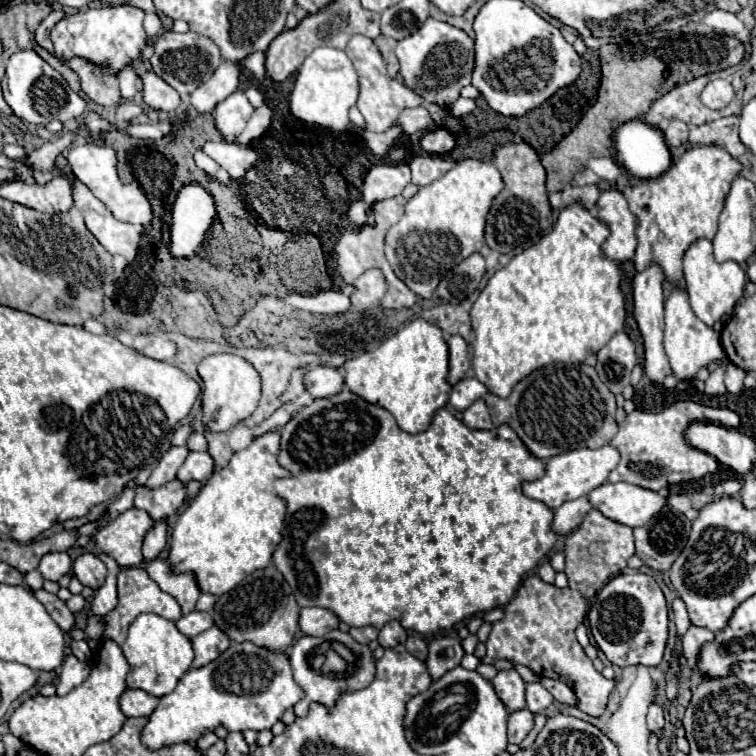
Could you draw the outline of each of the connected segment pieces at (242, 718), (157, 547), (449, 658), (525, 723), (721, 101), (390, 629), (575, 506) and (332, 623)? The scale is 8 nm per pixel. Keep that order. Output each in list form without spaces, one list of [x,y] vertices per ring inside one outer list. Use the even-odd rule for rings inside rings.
[[[233,643],[225,653],[203,667],[193,667],[179,681],[173,695],[163,695],[159,707],[151,713],[143,729],[143,743],[149,749],[159,749],[171,743],[195,743],[199,737],[217,729],[225,731],[263,731],[271,729],[285,709],[305,697],[305,691],[295,683],[291,663],[285,653],[259,647],[255,643]]]
[[[159,521],[145,535],[145,541],[143,541],[143,557],[145,557],[145,561],[151,561],[151,559],[159,557],[159,553],[165,549],[165,541],[167,541],[167,531],[165,529],[167,529],[165,521]]]
[[[437,637],[429,643],[429,661],[427,667],[431,671],[433,679],[439,679],[441,675],[445,675],[447,671],[455,669],[461,659],[463,659],[465,651],[461,647],[459,639],[453,637]]]
[[[521,709],[521,711],[513,711],[509,715],[509,723],[507,723],[507,735],[509,735],[509,743],[521,743],[529,731],[535,725],[535,715],[529,709]]]
[[[715,79],[701,93],[701,101],[711,109],[727,107],[733,97],[735,93],[733,93],[733,85],[729,83],[729,79]]]
[[[389,621],[381,631],[379,631],[379,645],[381,647],[395,647],[399,643],[405,643],[407,631],[399,621]]]
[[[579,497],[573,501],[563,503],[559,509],[555,509],[555,519],[553,519],[553,529],[559,535],[567,535],[573,529],[579,527],[579,523],[583,521],[583,517],[593,509],[593,505],[589,503],[587,497]]]
[[[303,607],[299,615],[299,627],[305,635],[325,635],[331,629],[337,629],[339,617],[325,607]]]

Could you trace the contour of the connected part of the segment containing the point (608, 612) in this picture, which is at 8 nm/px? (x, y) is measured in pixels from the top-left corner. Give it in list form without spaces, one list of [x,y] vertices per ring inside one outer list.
[[[621,573],[613,577],[599,593],[589,609],[589,629],[595,637],[597,647],[605,657],[617,665],[645,665],[657,667],[663,661],[663,651],[667,645],[667,601],[651,575],[645,573]]]

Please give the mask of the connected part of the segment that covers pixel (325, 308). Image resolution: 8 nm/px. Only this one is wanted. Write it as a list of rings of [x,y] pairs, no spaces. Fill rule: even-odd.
[[[319,291],[313,295],[289,293],[285,297],[285,303],[289,303],[295,309],[315,313],[315,315],[337,315],[349,309],[349,297],[343,295],[341,291]]]

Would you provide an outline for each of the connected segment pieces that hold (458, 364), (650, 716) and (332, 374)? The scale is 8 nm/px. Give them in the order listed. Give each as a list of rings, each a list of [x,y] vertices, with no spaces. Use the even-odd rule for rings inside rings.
[[[451,335],[447,345],[449,345],[449,383],[455,385],[459,379],[463,379],[469,373],[471,353],[469,353],[469,345],[461,335]]]
[[[651,703],[649,705],[649,713],[647,713],[647,727],[649,731],[659,731],[663,727],[665,719],[663,719],[663,707],[659,703]]]
[[[319,365],[305,375],[305,387],[313,397],[333,397],[345,387],[345,377],[335,367]]]

